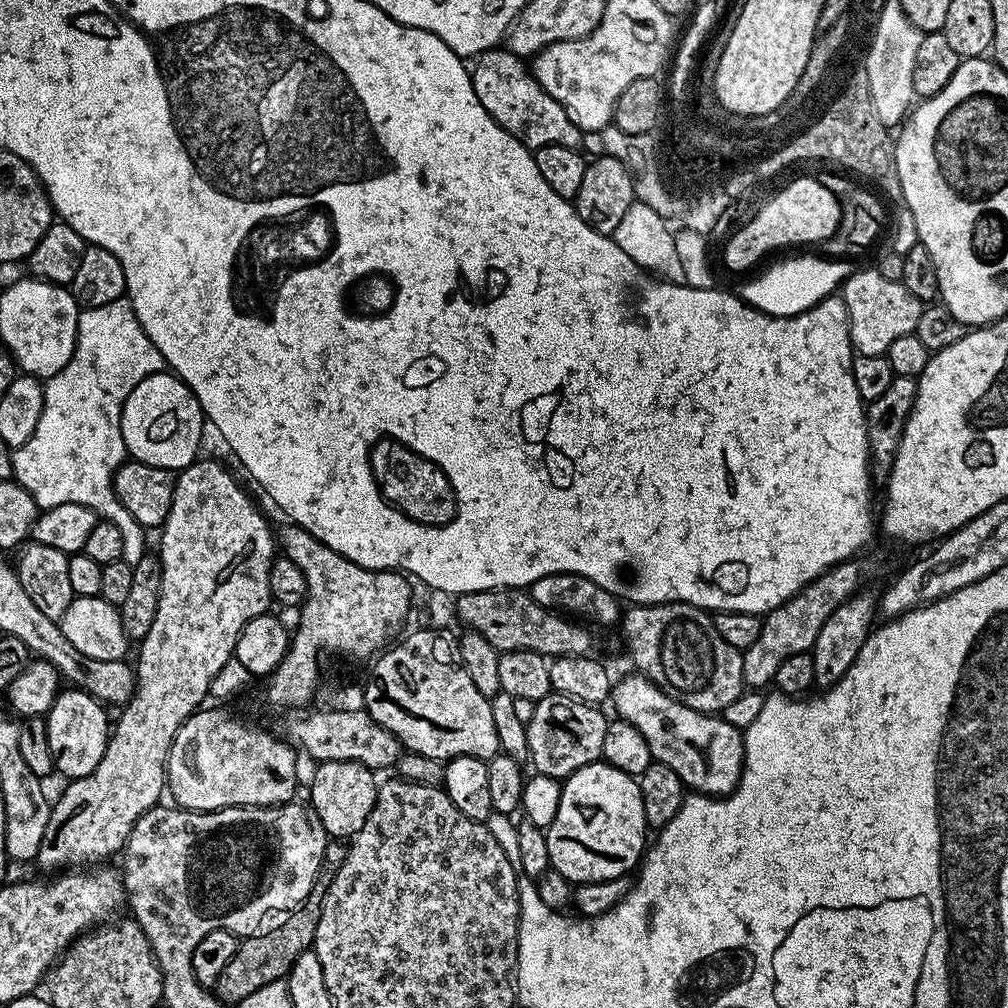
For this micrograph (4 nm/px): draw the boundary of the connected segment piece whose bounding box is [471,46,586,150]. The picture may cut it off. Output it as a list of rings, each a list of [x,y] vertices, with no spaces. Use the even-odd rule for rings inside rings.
[[[497,46],[480,53],[475,64],[471,69],[474,94],[478,94],[478,102],[486,106],[486,114],[490,114],[502,130],[518,138],[518,142],[530,150],[542,146],[581,147],[580,143],[586,140],[585,133],[572,121],[570,114],[566,114],[564,105],[542,90],[539,82],[532,77],[531,67],[521,57],[509,52],[507,47]]]

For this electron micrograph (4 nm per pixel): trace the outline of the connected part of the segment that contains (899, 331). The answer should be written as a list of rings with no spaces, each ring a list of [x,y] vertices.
[[[875,267],[856,270],[842,285],[842,299],[848,311],[848,329],[852,339],[852,347],[862,354],[878,354],[883,356],[890,350],[897,338],[915,332],[918,318],[922,318],[925,305],[910,290],[906,290],[903,282],[882,278]]]

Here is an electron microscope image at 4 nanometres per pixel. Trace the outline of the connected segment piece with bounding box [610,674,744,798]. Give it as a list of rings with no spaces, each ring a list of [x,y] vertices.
[[[631,675],[626,677],[621,684],[619,681],[615,685],[610,700],[611,703],[616,703],[615,715],[621,720],[630,722],[630,726],[634,726],[634,730],[638,730],[638,734],[646,738],[653,761],[670,766],[670,770],[674,770],[674,774],[678,774],[678,778],[682,778],[682,782],[693,793],[719,798],[733,792],[744,769],[744,737],[741,729],[735,728],[719,715],[686,707],[682,702],[666,695],[646,676]]]

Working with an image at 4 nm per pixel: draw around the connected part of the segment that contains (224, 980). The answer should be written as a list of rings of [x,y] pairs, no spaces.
[[[329,839],[322,854],[322,862],[318,866],[318,874],[314,878],[314,886],[310,886],[310,894],[306,894],[300,907],[287,913],[277,928],[272,928],[269,932],[260,930],[255,934],[245,935],[237,943],[234,958],[230,958],[230,962],[226,962],[226,970],[218,974],[214,989],[216,997],[225,1006],[239,1006],[246,998],[250,998],[250,994],[254,994],[254,990],[262,990],[262,986],[270,986],[275,980],[284,980],[296,959],[315,945],[324,896],[330,890],[330,882],[334,882],[334,874],[342,870],[342,862],[346,862],[348,849],[349,845],[343,839]]]

